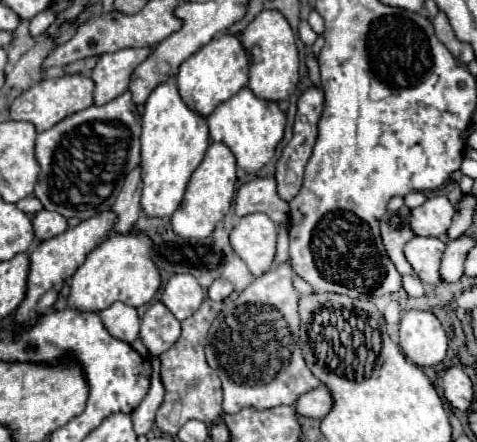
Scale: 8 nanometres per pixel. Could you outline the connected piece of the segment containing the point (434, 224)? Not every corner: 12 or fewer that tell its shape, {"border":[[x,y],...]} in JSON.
{"border":[[444,195],[412,209],[410,227],[422,237],[448,231],[456,205]]}

